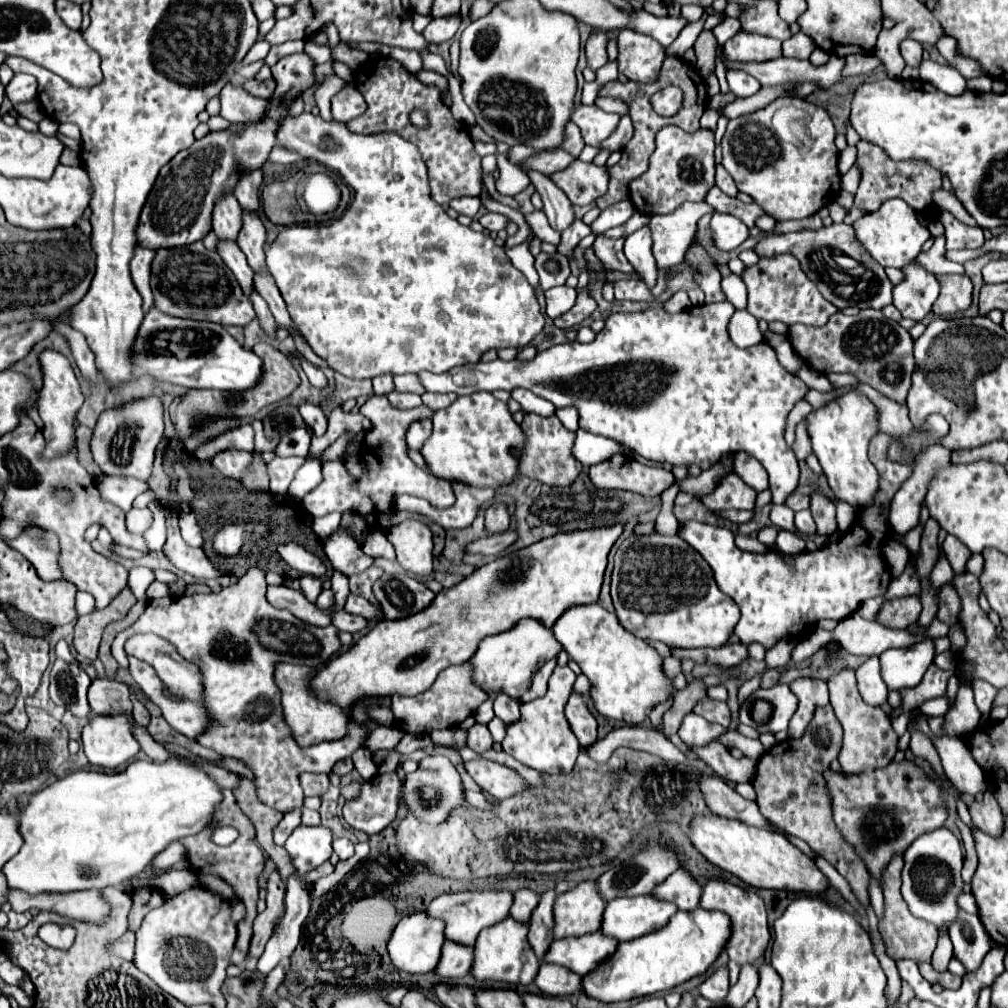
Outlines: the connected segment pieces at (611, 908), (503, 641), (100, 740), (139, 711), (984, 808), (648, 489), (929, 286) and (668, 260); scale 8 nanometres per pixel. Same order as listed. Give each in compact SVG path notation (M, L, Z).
M653 895L613 899L605 907L601 933L617 941L637 939L665 927L675 913L677 907L673 903L663 903Z
M523 619L511 631L489 635L479 643L475 655L469 659L469 663L473 667L471 681L481 691L485 691L489 697L497 697L499 693L503 693L513 699L519 699L531 687L533 673L545 661L557 657L559 649L561 649L561 645L553 637L551 629L543 627L535 619Z
M123 715L117 717L93 717L83 729L83 749L91 767L99 769L117 769L131 761L139 753L139 743L129 731L129 721Z
M133 697L133 717L135 717L135 721L137 721L139 725L143 725L143 727L147 727L147 725L149 725L149 719L151 719L147 707L145 707L143 703L139 703L135 697Z
M985 791L985 799L983 803L973 803L969 807L969 813L971 813L971 819L973 823L987 835L991 837L1001 837L1003 835L1003 813L1001 813L1001 807L997 805L993 793Z
M615 453L589 469L589 479L601 489L627 489L645 497L655 497L673 483L673 473L661 467L647 467L635 459Z
M917 261L907 263L901 271L905 279L893 287L893 305L903 317L921 321L939 295L939 279Z
M685 202L683 207L673 211L671 215L655 215L649 221L651 237L653 237L653 257L659 269L671 269L683 261L685 249L693 243L697 221L705 213L715 210L705 202Z

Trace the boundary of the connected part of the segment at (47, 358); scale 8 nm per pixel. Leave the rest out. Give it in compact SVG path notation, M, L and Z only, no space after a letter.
M43 349L39 353L39 363L41 363L41 373L43 373L43 387L39 391L39 415L45 423L45 439L47 439L47 453L49 457L63 453L71 449L75 443L75 431L73 431L73 419L77 415L77 409L83 403L83 393L79 387L79 381L73 373L73 367L65 355L61 355L55 349Z

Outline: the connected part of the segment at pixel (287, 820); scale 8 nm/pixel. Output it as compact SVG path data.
M299 809L289 811L289 813L281 819L281 823L275 827L275 833L273 833L275 843L277 843L277 845L283 845L283 843L287 841L287 837L289 837L299 825L301 825L301 811L299 811Z

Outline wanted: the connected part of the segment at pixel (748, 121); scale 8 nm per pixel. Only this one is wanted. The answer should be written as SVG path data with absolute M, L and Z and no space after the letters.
M779 97L767 107L731 119L727 131L721 139L723 147L723 167L729 171L737 189L747 193L755 203L759 203L777 221L803 219L817 213L823 205L835 201L841 187L841 175L837 171L839 149L833 145L835 127L825 109L807 103L805 99Z

